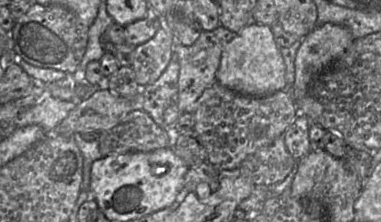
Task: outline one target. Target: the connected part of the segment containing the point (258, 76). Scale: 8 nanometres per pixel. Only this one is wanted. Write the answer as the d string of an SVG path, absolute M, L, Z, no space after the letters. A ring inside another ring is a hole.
M251 22L226 44L216 73L216 82L253 97L268 96L287 88L284 59L270 26Z

